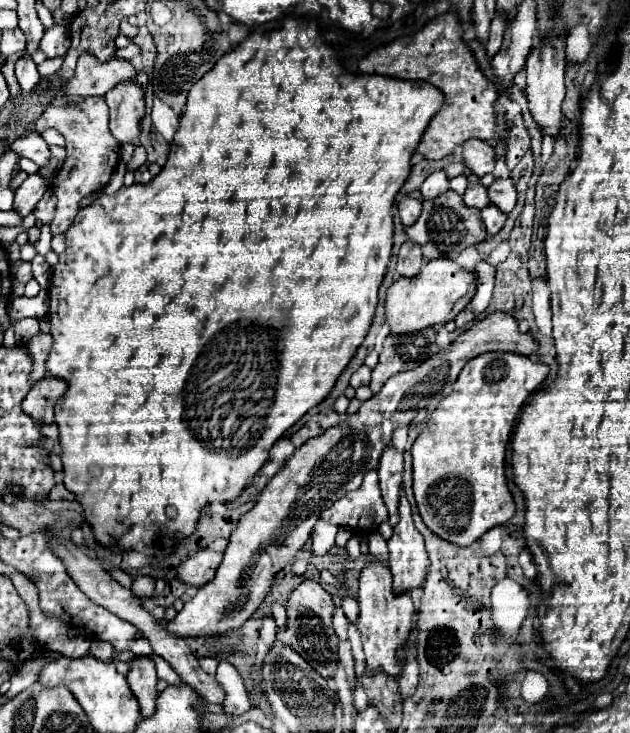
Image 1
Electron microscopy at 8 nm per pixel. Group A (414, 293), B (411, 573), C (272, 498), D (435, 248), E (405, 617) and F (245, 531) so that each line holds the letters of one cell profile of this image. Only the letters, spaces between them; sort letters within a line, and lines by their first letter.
A
B
C F
D
E

